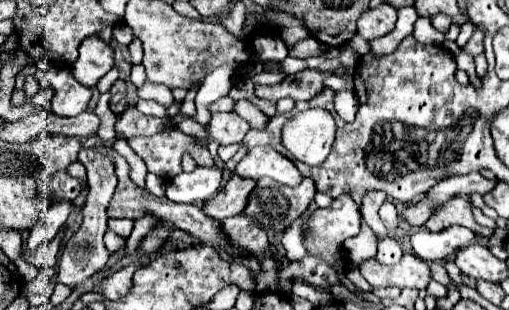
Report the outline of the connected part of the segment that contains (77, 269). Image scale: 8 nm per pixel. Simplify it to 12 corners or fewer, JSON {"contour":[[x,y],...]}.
{"contour":[[82,149],[84,223],[64,245],[58,281],[74,287],[104,269],[114,161]]}

